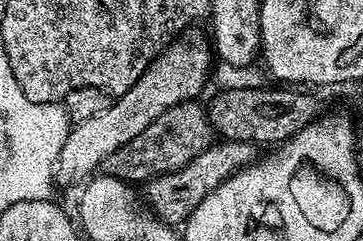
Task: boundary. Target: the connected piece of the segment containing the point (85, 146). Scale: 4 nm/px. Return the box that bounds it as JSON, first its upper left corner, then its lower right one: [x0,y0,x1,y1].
[55,38,213,188]

